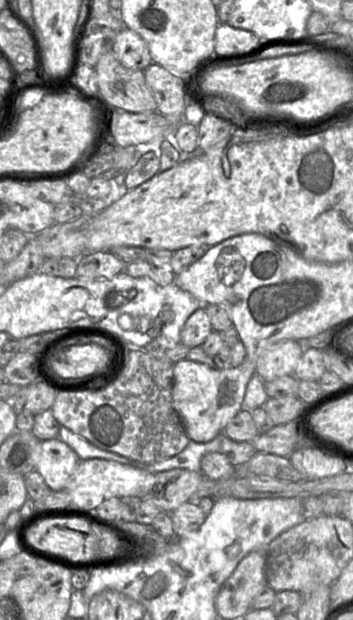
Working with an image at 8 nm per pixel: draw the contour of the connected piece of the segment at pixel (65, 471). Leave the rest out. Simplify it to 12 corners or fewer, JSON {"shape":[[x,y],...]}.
{"shape":[[61,439],[41,441],[36,471],[51,491],[66,488],[80,461]]}

